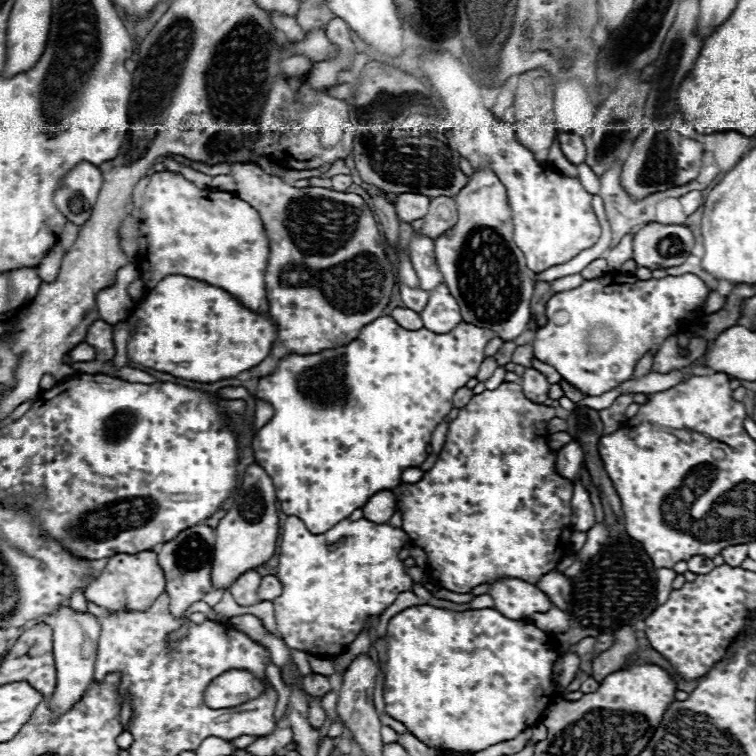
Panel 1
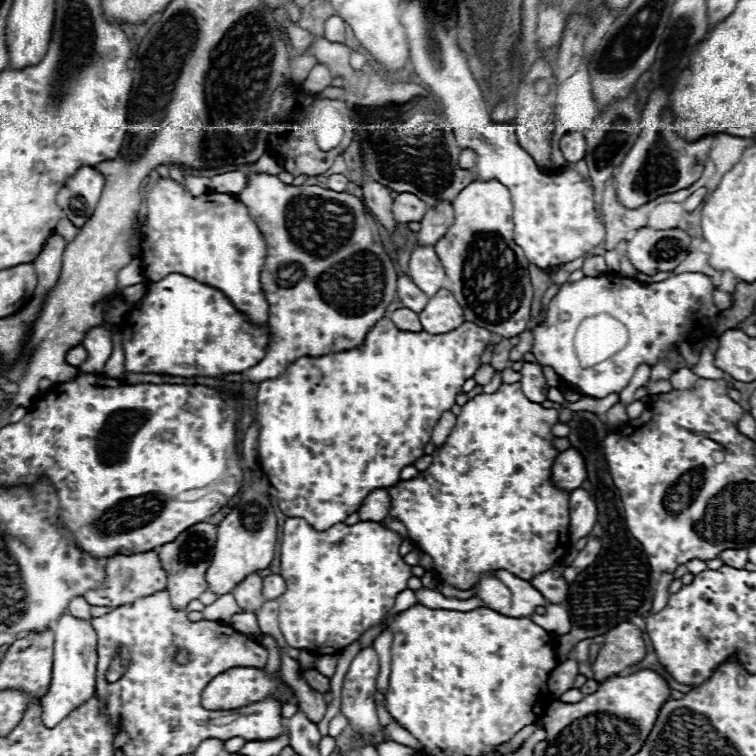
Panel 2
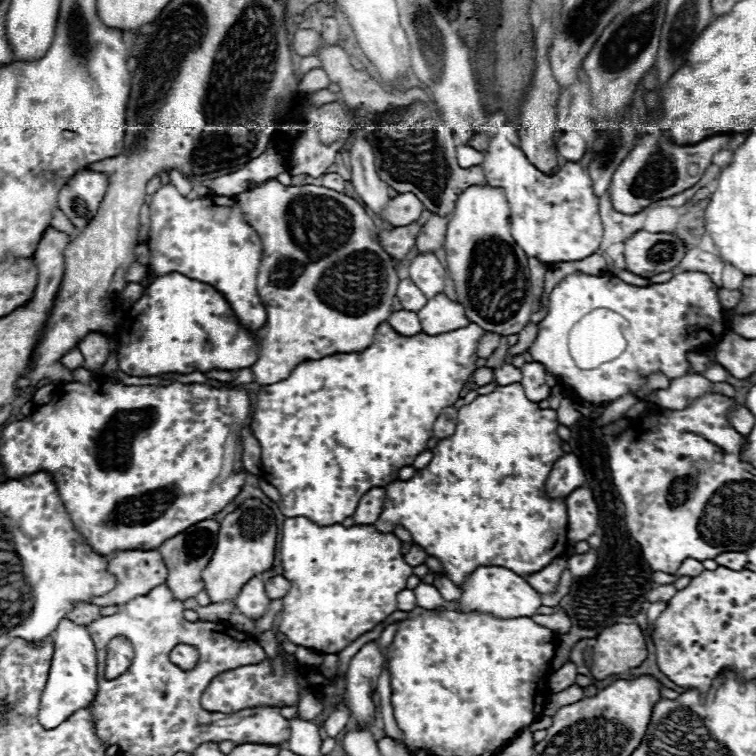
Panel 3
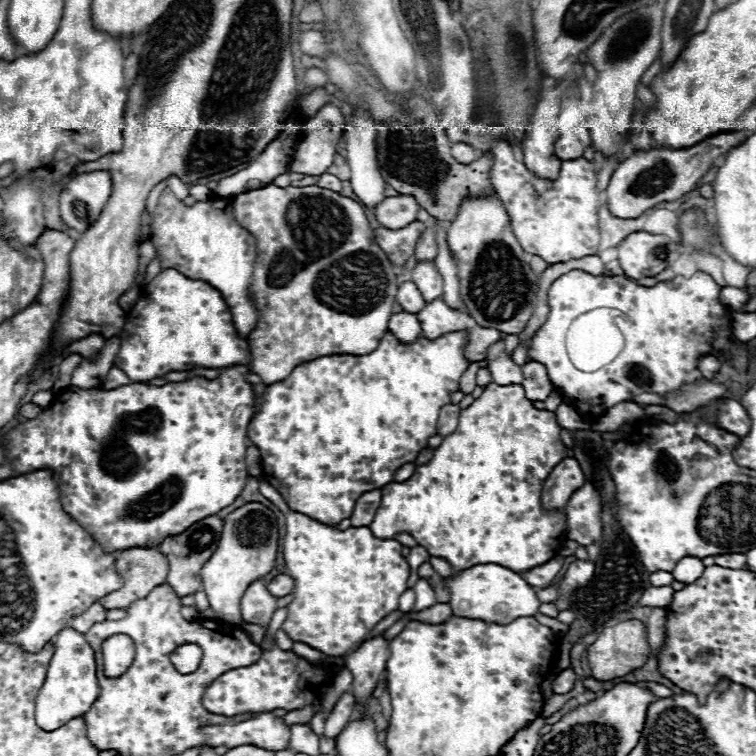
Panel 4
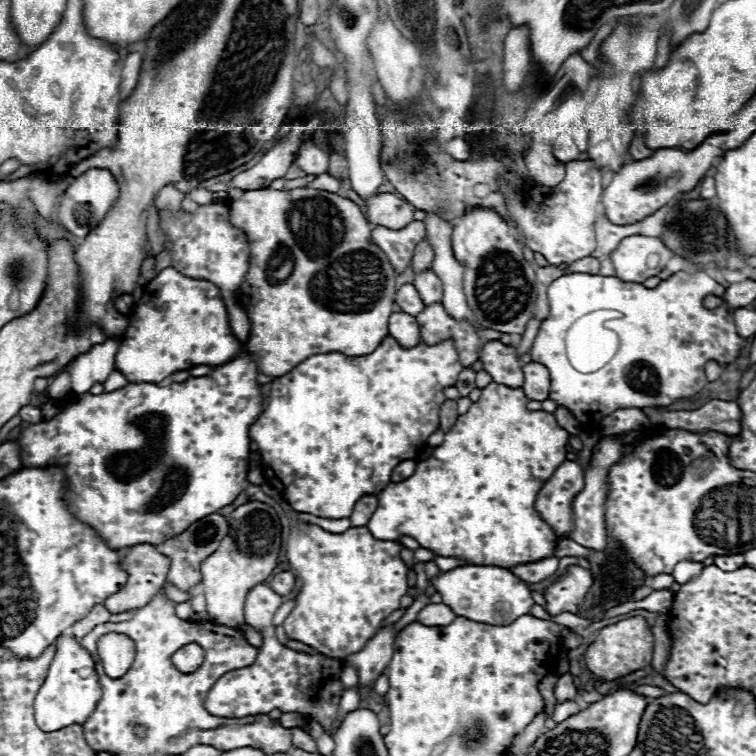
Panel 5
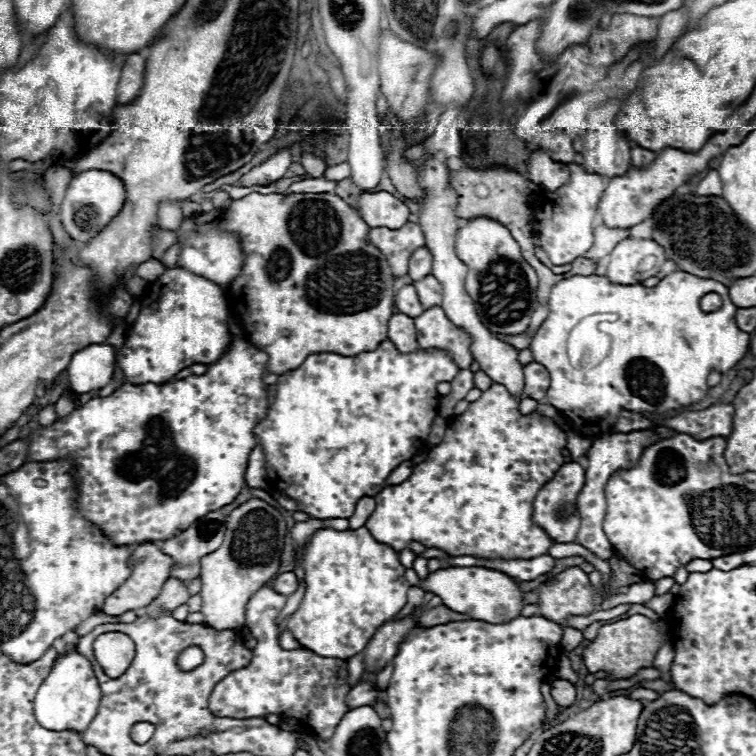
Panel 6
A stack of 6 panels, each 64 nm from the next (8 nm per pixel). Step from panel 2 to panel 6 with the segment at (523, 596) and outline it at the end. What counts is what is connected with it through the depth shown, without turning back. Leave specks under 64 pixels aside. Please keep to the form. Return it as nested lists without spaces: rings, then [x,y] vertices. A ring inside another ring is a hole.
[[[442,568],[432,574],[428,574],[422,582],[420,588],[424,592],[432,592],[442,598],[444,606],[458,614],[468,614],[476,620],[500,624],[516,618],[522,610],[522,590],[516,586],[514,578],[506,576],[504,572],[490,570],[490,568]]]

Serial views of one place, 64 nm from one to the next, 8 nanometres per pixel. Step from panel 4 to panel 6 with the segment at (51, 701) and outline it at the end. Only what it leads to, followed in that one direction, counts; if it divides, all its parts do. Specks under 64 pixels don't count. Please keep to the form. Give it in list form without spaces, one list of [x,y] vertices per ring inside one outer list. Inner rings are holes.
[[[72,650],[56,660],[48,678],[40,686],[34,700],[34,714],[40,726],[48,730],[74,730],[82,734],[88,728],[88,724],[94,720],[100,706],[100,698],[102,698],[102,692],[90,662],[82,654]]]

